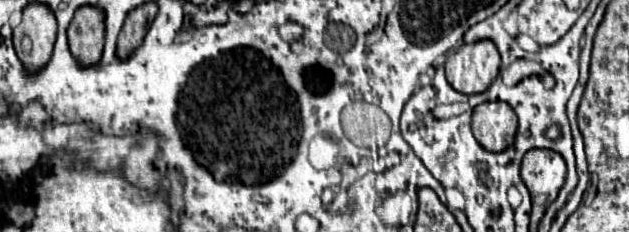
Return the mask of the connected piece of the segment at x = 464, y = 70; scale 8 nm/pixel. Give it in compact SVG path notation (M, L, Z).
M492 40L458 44L446 56L446 78L462 94L484 92L498 76L500 54Z

